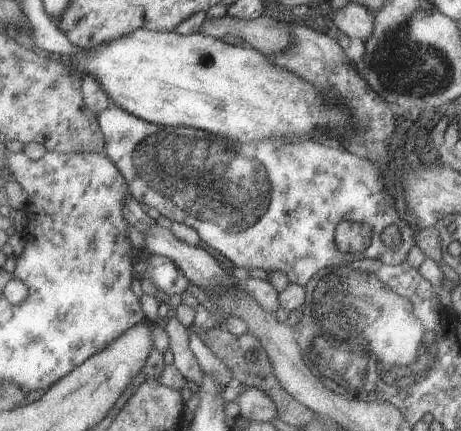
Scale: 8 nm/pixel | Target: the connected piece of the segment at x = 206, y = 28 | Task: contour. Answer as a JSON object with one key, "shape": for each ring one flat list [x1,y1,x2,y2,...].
{"shape":[[223,16,217,20,203,20,197,34,221,40,223,36,235,36,247,42,247,46,259,50,263,56,275,56,291,44,289,24,275,22,271,18,259,16,255,20,239,20,233,16]]}

